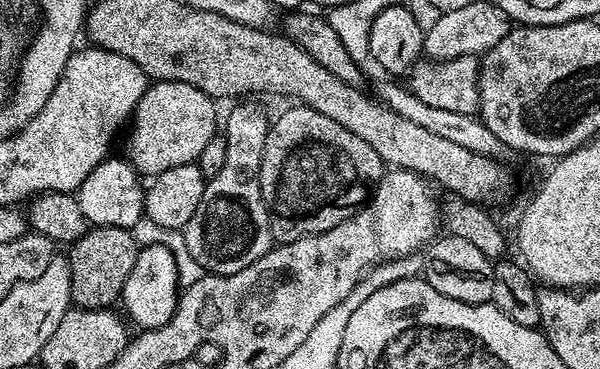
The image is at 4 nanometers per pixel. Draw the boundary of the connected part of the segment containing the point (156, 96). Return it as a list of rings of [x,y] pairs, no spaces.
[[[172,80],[154,81],[138,100],[131,120],[131,146],[128,159],[140,175],[154,178],[175,166],[196,163],[206,143],[217,134],[216,101],[197,86]]]

